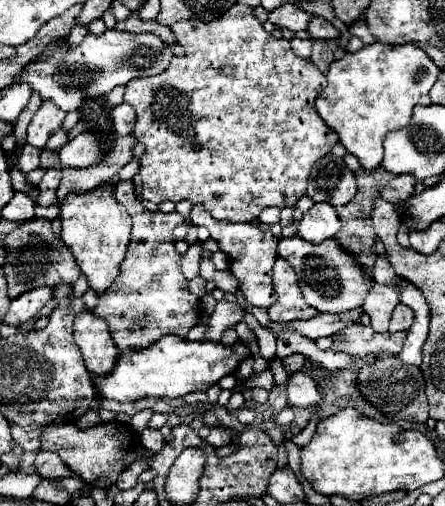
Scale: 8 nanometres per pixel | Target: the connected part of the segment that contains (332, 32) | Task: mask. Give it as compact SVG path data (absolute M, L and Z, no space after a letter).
M315 16L311 18L307 32L311 38L335 38L335 36L339 36L339 32L333 28L331 22L327 22L323 18L315 18Z

